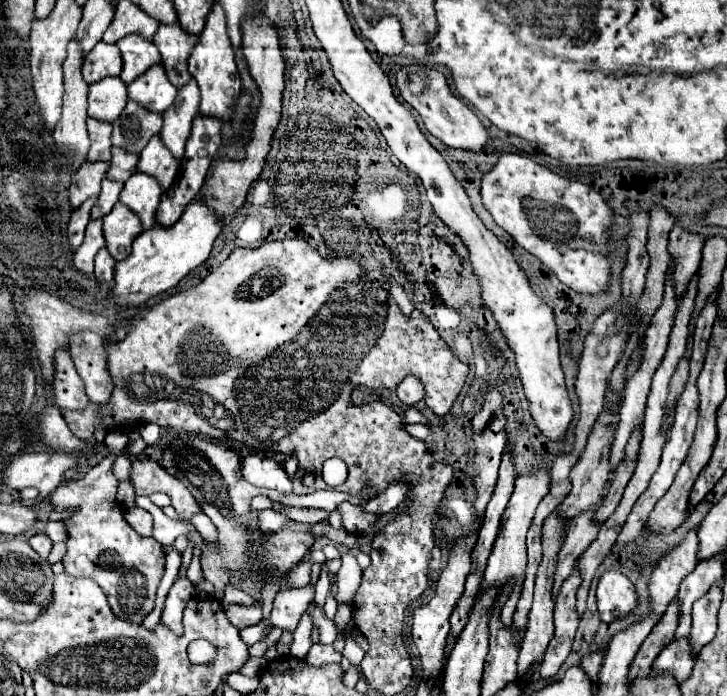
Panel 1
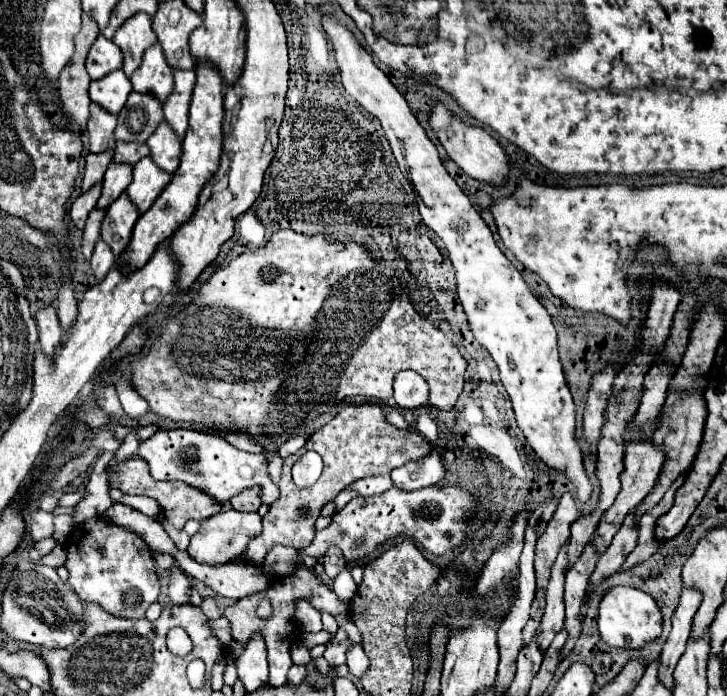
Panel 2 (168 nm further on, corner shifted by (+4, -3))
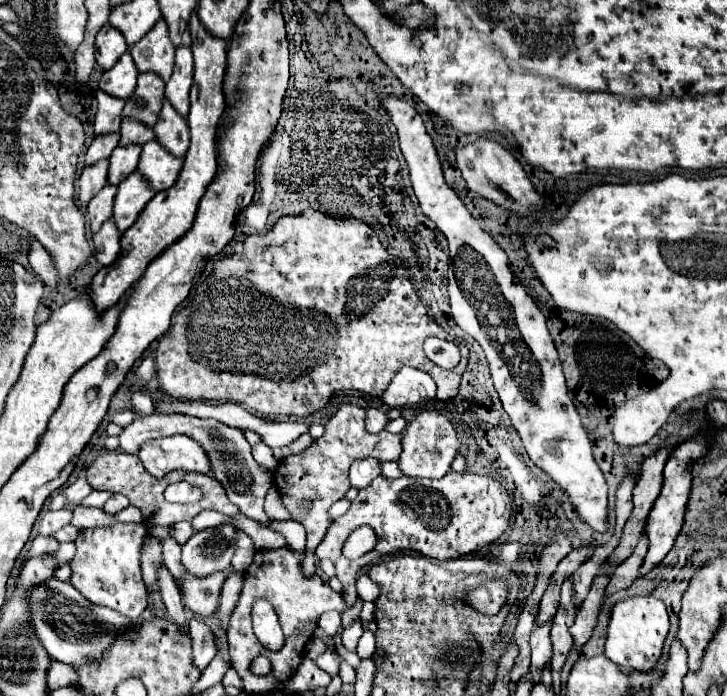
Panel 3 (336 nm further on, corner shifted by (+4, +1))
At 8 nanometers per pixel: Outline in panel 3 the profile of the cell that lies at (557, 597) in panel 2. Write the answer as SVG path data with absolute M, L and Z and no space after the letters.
M551 623L535 627L531 631L531 673L539 675L551 661L551 641L549 641Z

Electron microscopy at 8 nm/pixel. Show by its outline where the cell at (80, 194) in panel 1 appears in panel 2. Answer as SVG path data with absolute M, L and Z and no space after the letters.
M105 151L103 155L91 155L89 153L85 157L85 173L83 173L83 185L81 185L83 191L87 191L89 187L103 181L103 175L111 163L111 157L113 157L113 151Z

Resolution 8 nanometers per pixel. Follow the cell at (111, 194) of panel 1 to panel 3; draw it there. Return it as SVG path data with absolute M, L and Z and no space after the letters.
M127 145L127 147L115 147L109 161L109 183L119 185L131 171L137 169L141 155L141 145Z

